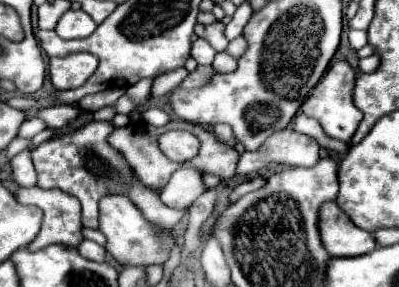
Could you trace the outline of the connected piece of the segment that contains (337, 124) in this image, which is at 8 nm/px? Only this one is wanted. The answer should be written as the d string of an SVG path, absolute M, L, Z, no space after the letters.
M335 60L323 74L323 78L317 82L317 86L311 90L309 98L303 102L301 112L311 114L311 118L315 118L323 126L325 134L329 134L331 138L351 142L363 118L361 110L353 104L353 86L355 86L355 70L351 68L351 64L347 60Z

